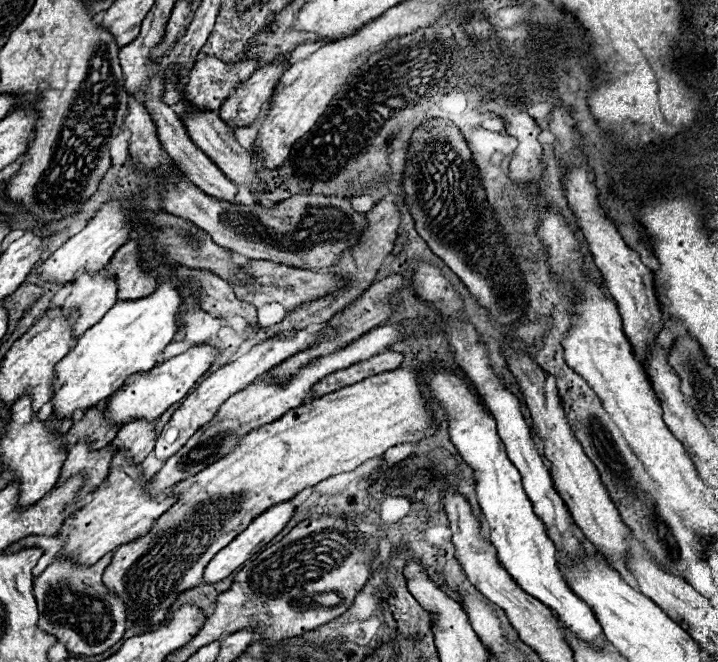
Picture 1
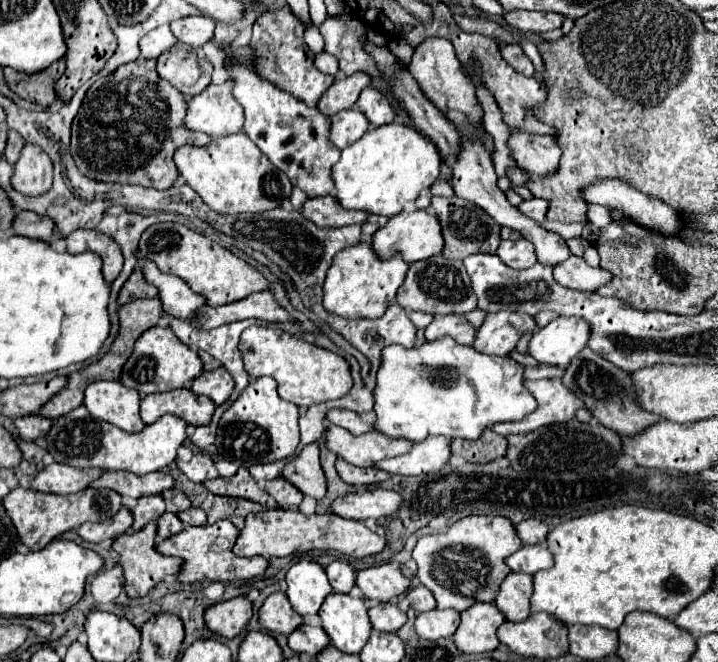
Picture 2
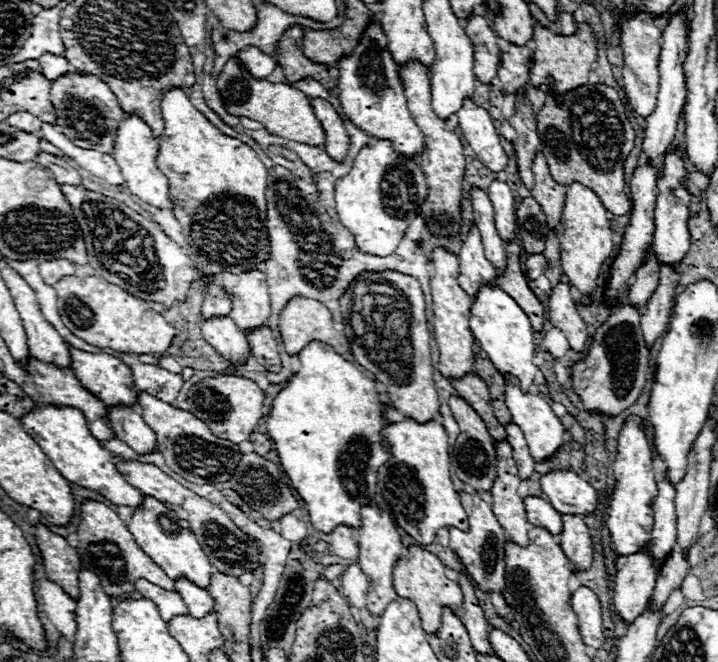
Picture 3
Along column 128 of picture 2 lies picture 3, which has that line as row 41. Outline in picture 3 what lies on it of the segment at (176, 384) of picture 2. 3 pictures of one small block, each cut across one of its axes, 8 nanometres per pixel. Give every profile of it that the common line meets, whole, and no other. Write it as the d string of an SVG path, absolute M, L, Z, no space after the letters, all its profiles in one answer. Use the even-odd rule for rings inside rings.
M374 18L358 38L356 48L350 56L342 56L336 62L338 68L338 98L342 102L344 114L354 120L358 128L370 132L370 136L392 140L396 152L416 154L422 152L422 132L414 122L408 102L404 96L404 86L398 78L398 66L392 60L388 50L388 38L380 26L380 20Z

